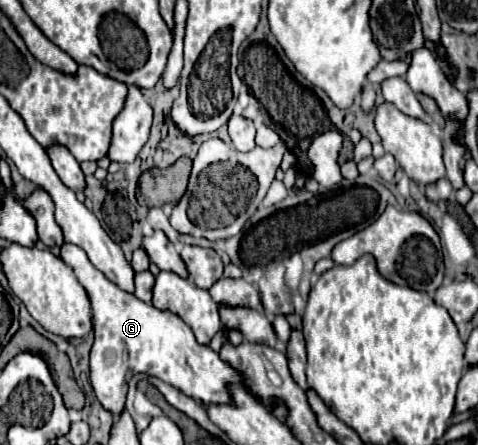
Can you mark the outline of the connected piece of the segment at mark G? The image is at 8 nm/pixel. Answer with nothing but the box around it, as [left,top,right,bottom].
[61,243,245,417]

